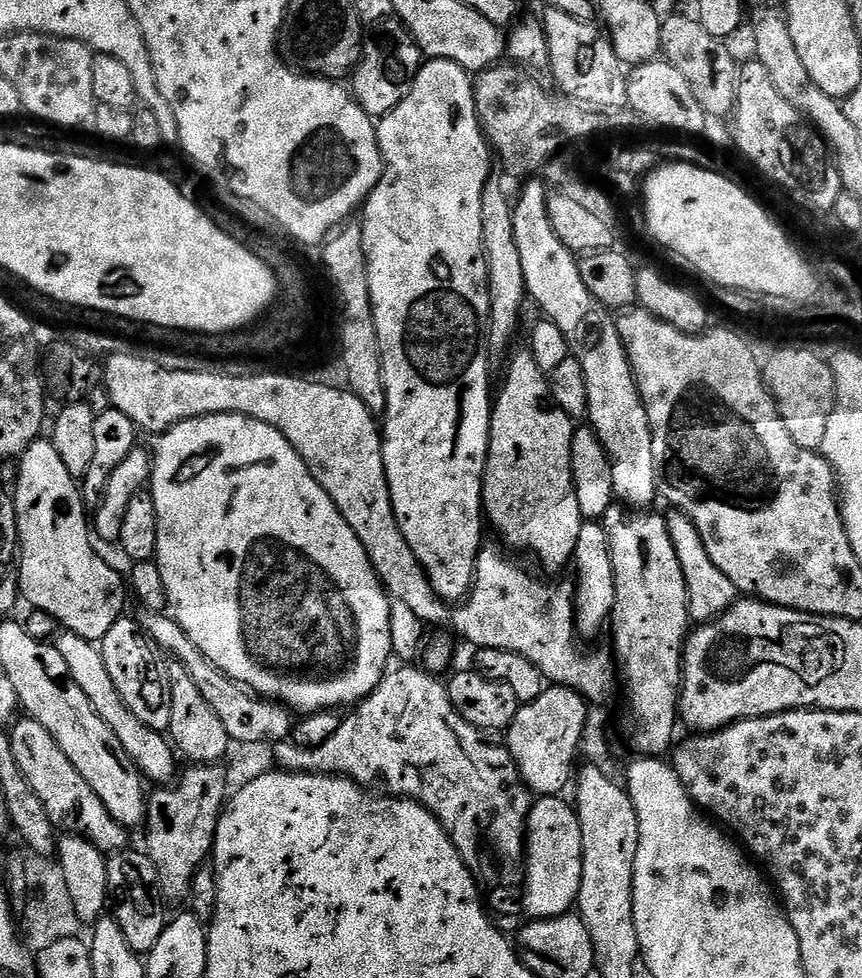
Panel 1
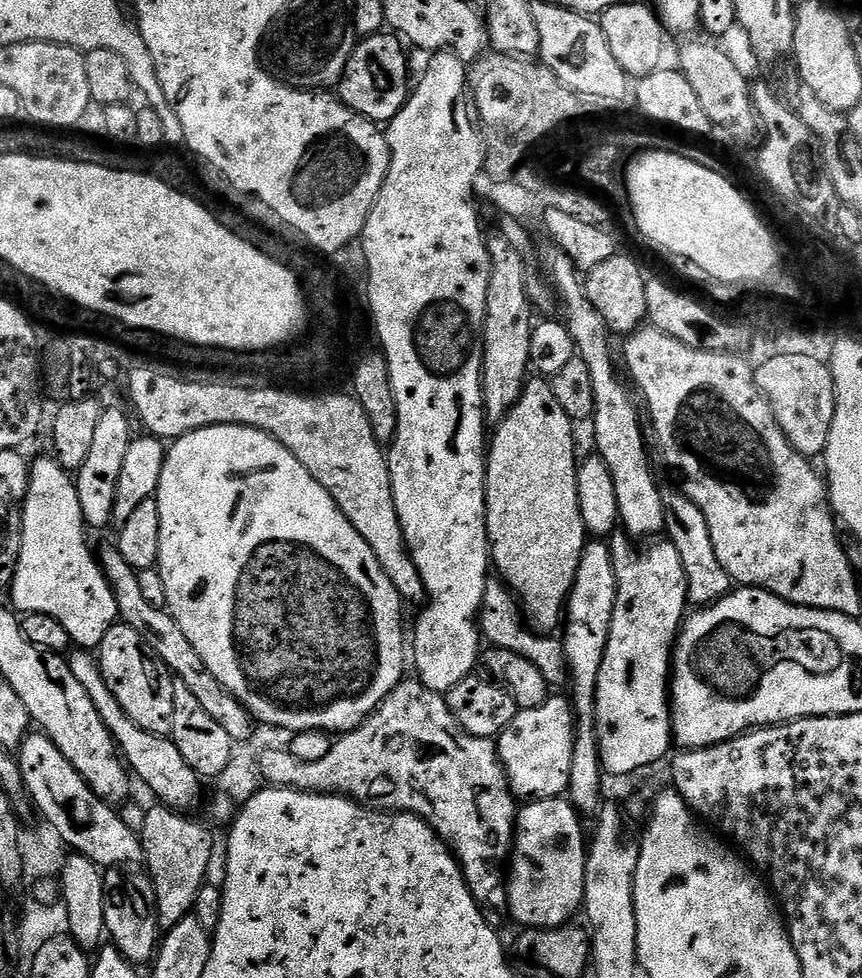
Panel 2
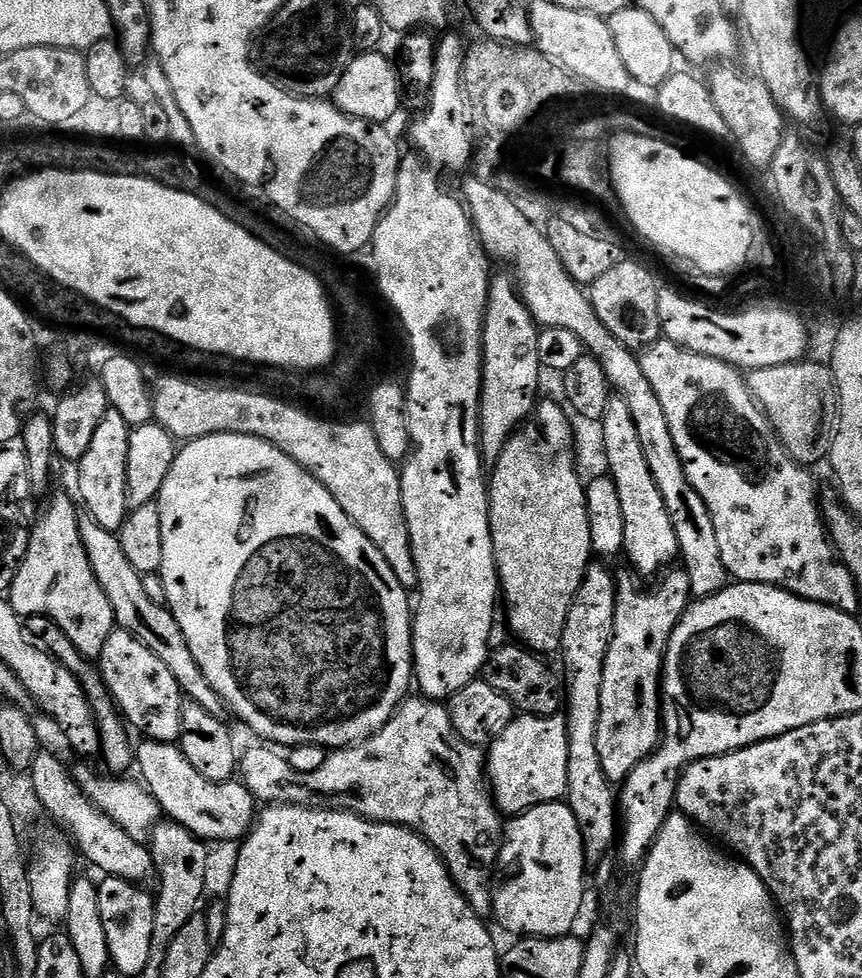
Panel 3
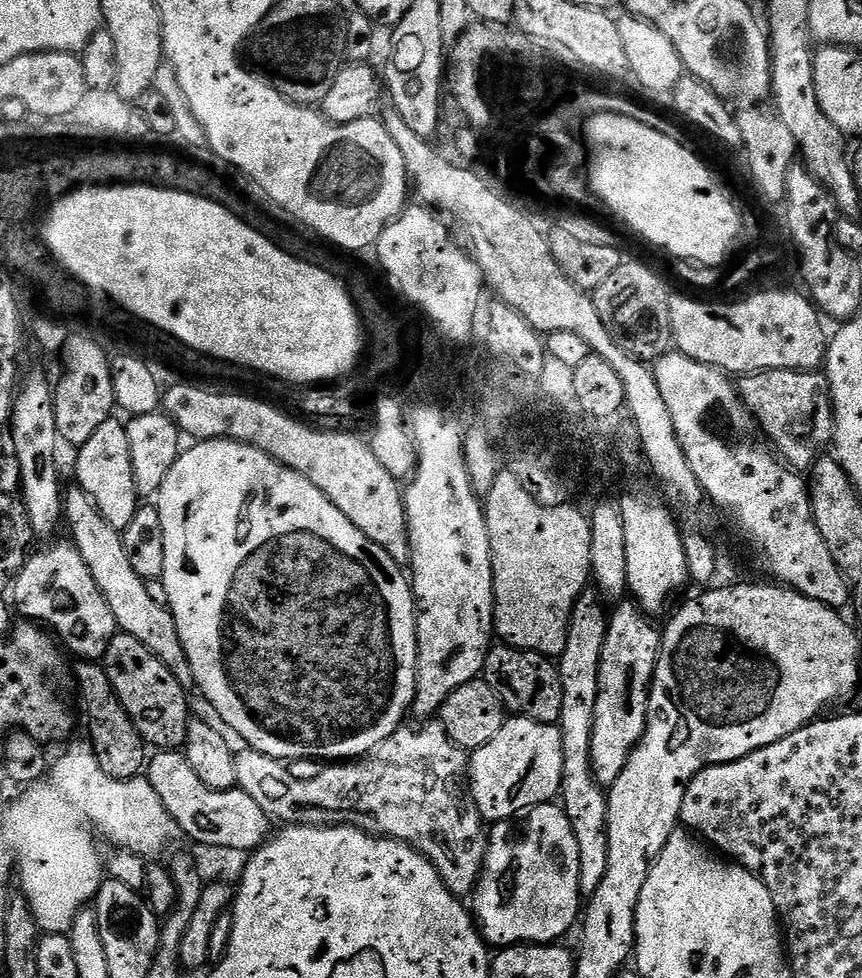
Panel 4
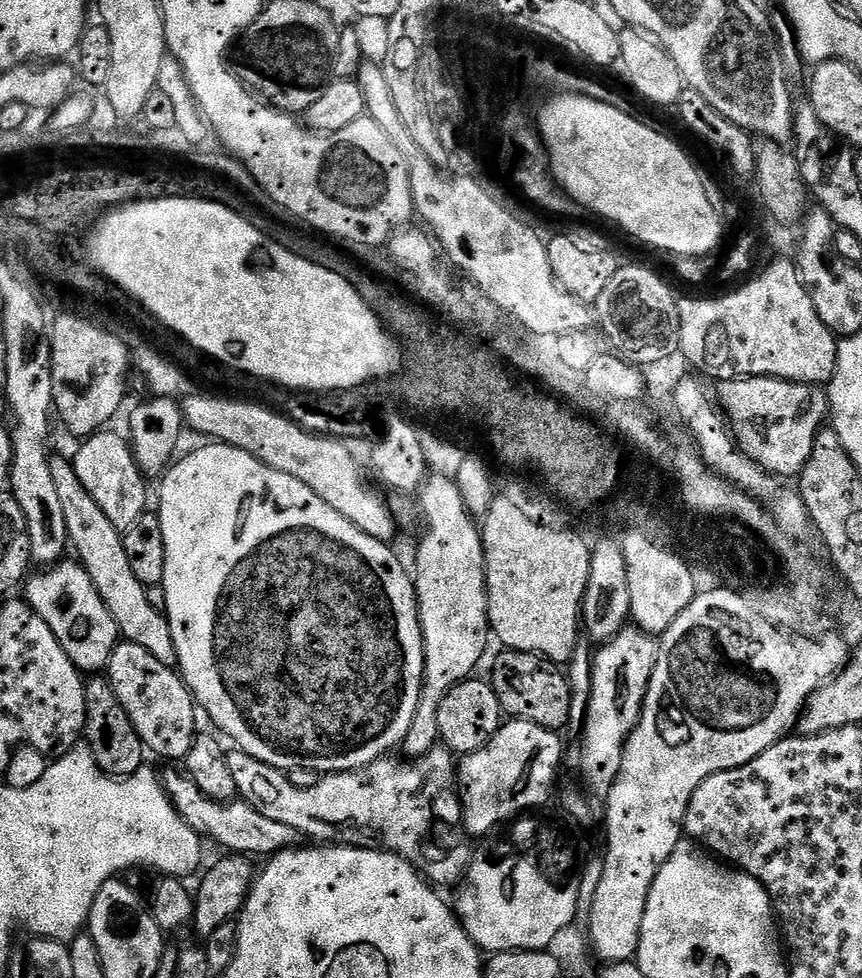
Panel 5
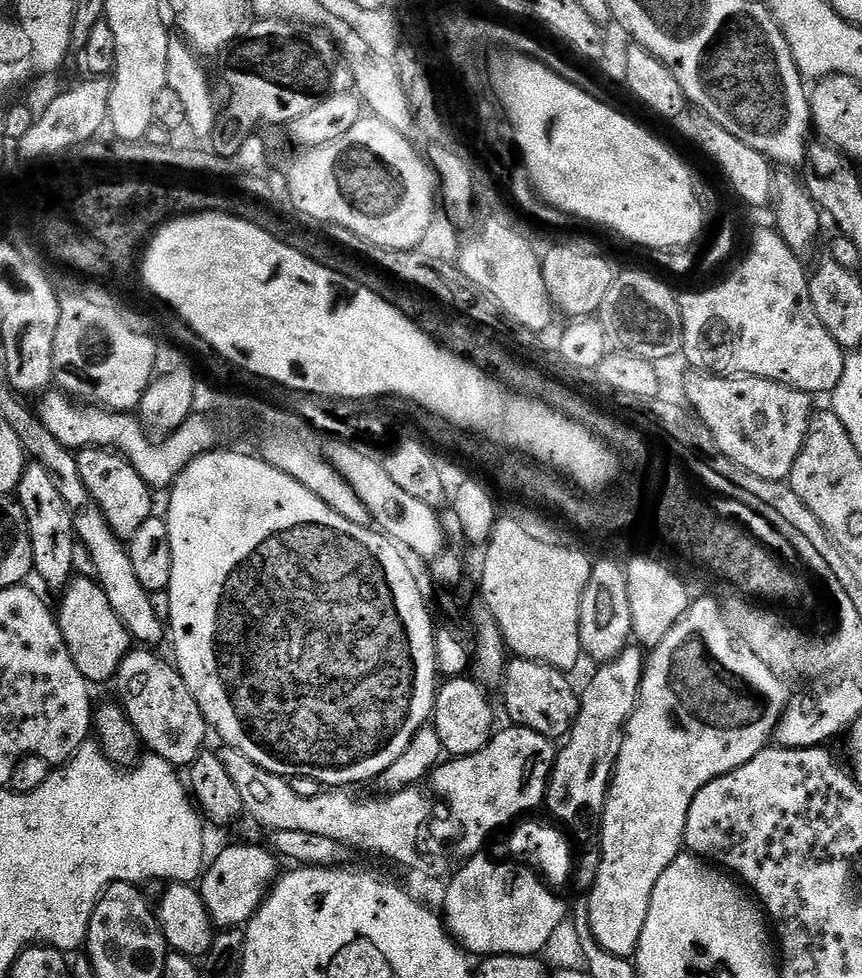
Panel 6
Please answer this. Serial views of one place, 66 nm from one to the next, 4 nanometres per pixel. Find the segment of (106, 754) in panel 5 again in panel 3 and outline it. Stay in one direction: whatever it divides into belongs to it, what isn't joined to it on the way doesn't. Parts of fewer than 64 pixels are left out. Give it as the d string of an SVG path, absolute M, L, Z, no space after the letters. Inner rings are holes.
M29 616L25 619L25 631L31 639L34 639L45 651L51 653L60 664L66 666L74 674L77 682L82 686L87 696L87 702L94 714L96 729L99 730L100 759L113 775L125 775L135 765L135 743L131 740L131 729L127 721L120 715L116 707L116 701L109 694L109 688L100 674L99 667L83 656L74 642L66 637L66 632L48 616Z

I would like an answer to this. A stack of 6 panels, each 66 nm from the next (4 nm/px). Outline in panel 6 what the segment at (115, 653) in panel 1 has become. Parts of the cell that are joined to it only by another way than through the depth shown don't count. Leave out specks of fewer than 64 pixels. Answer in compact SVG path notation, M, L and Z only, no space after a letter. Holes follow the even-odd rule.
M137 647L120 663L114 677L114 685L120 691L118 700L139 734L141 745L151 755L160 756L177 769L184 770L205 751L207 744L204 743L210 737L210 729L180 673L169 661L167 664L152 652L155 651Z

